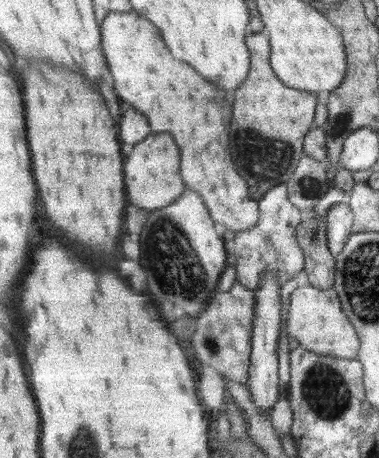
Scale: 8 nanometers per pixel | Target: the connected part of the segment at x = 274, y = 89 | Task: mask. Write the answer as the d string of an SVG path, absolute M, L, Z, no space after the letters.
M249 32L246 44L251 52L251 71L246 82L235 91L231 157L235 157L233 161L239 165L239 173L243 173L250 185L250 196L255 201L261 201L271 188L285 184L293 177L299 159L306 154L304 141L315 127L317 95L293 89L279 79L270 62L272 47L269 36Z

